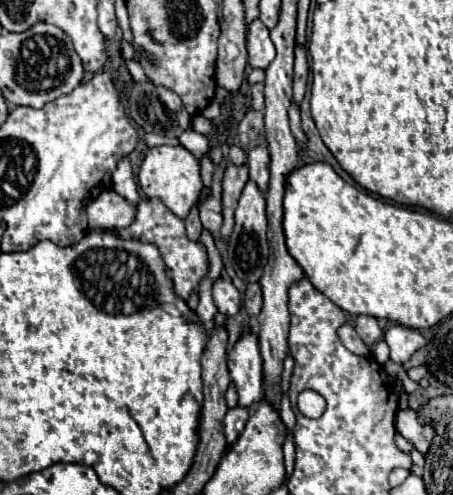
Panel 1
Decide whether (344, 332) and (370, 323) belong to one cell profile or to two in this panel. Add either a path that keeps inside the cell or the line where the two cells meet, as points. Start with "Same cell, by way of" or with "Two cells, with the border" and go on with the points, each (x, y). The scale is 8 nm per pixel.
Two cells, with the border (355, 326), (356, 332), (358, 333), (358, 336), (360, 336), (360, 338), (364, 341), (364, 344), (367, 344), (369, 347), (372, 348)

